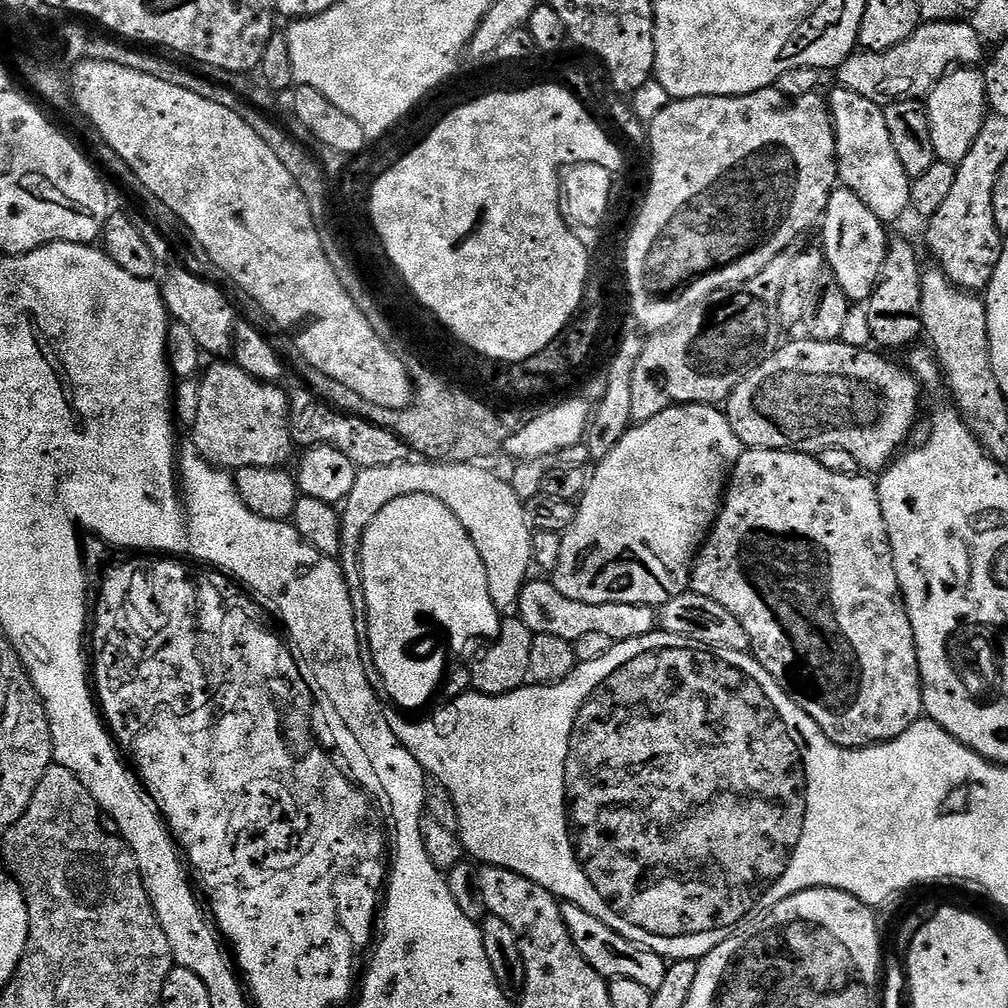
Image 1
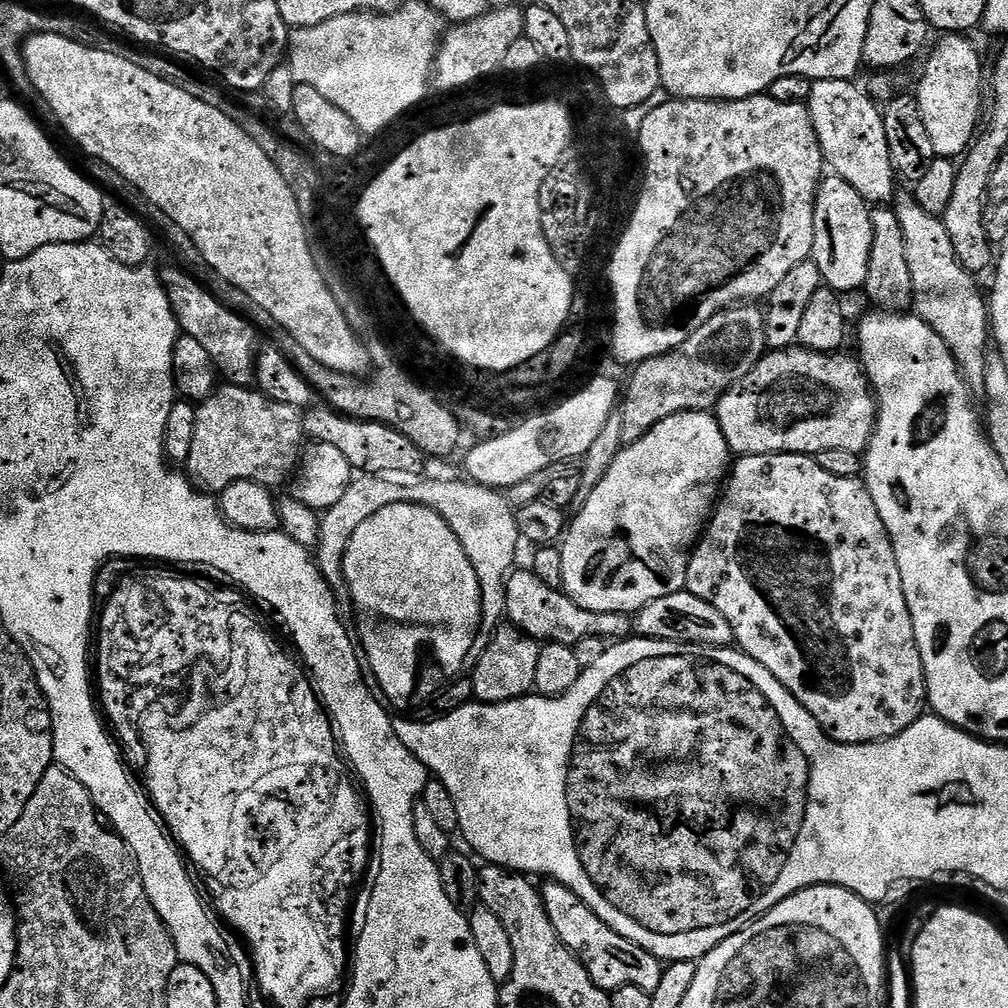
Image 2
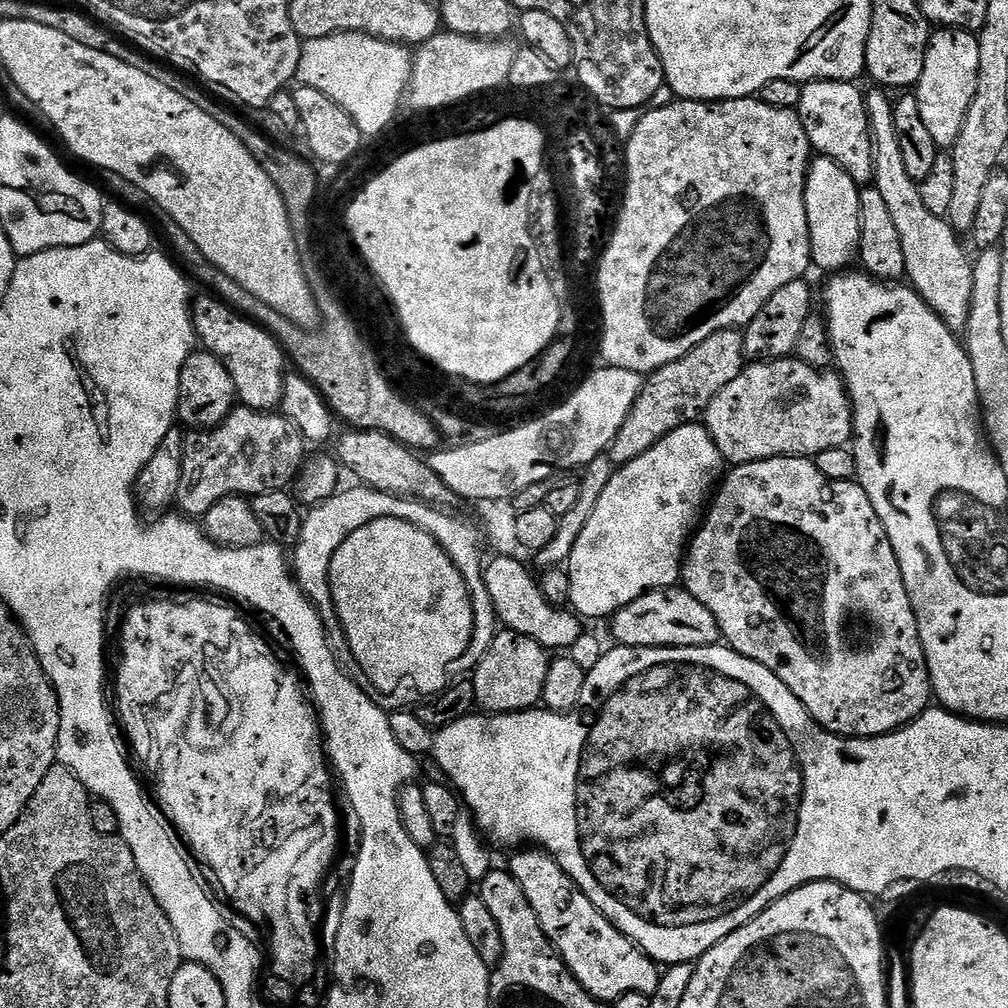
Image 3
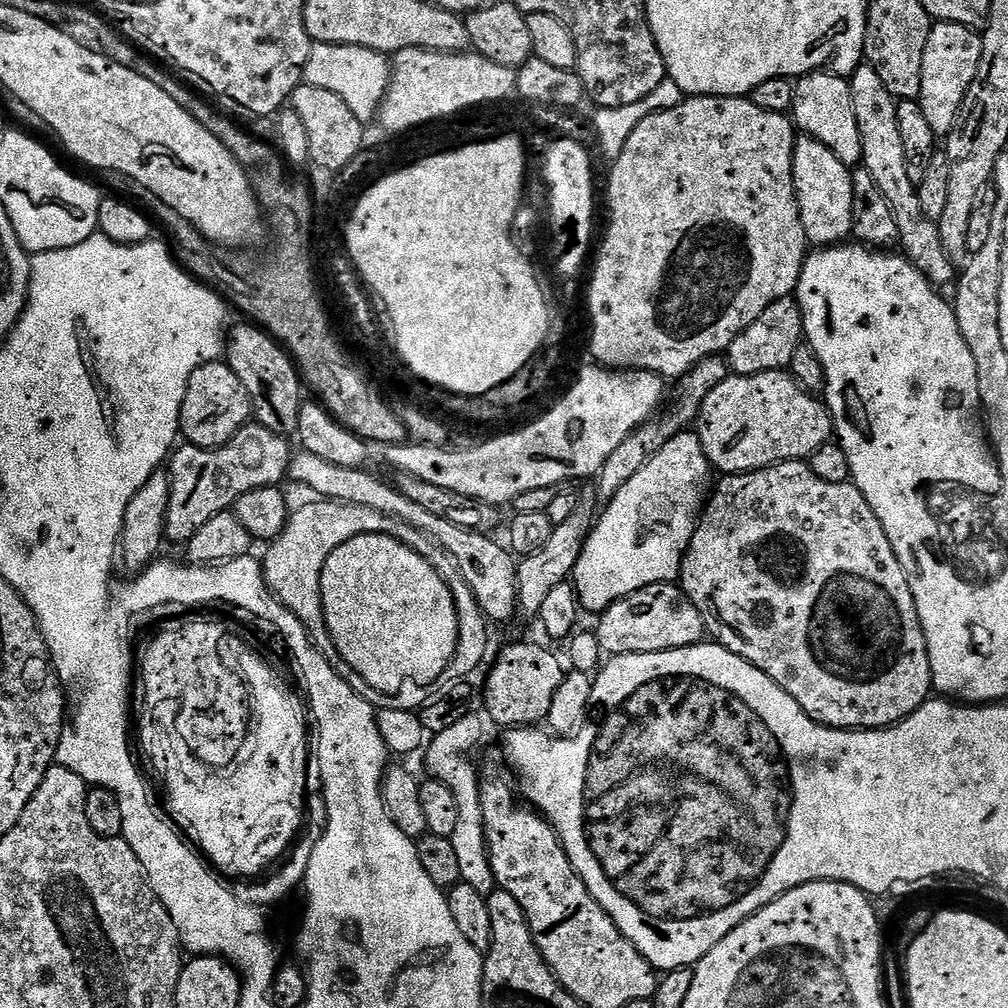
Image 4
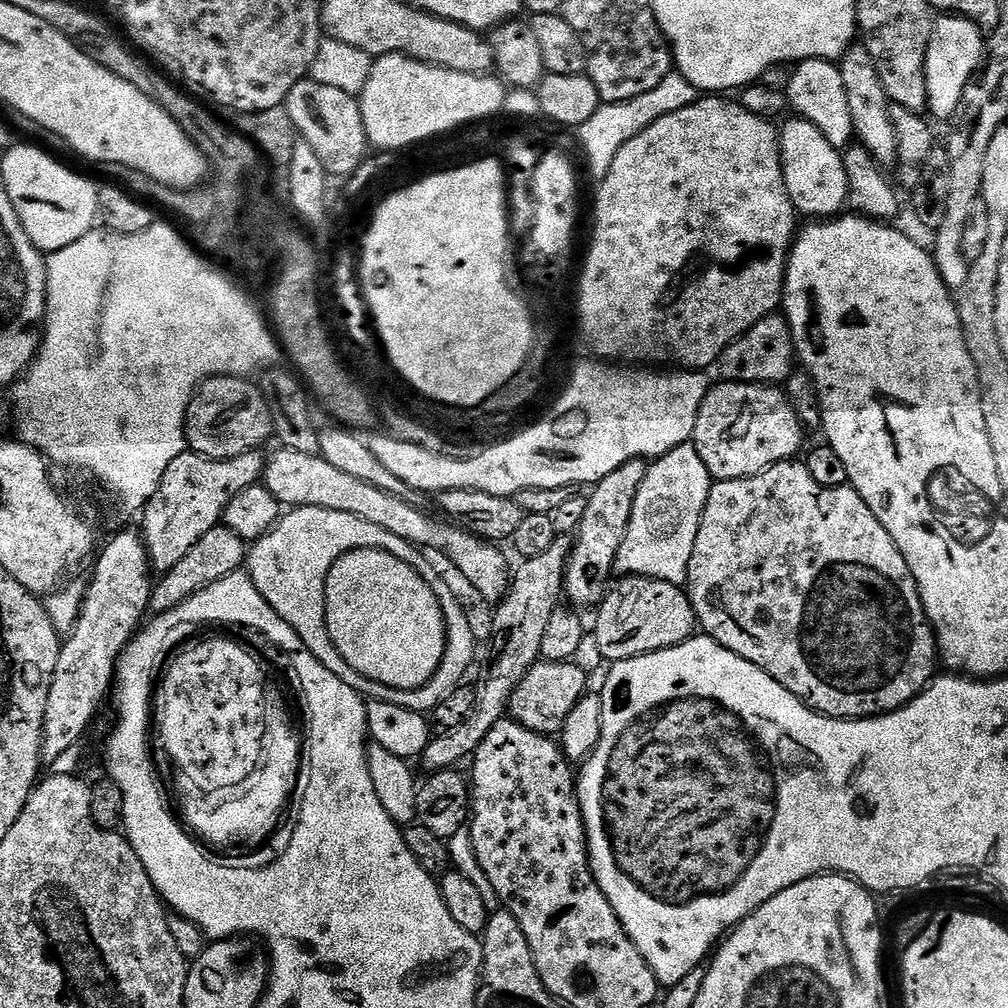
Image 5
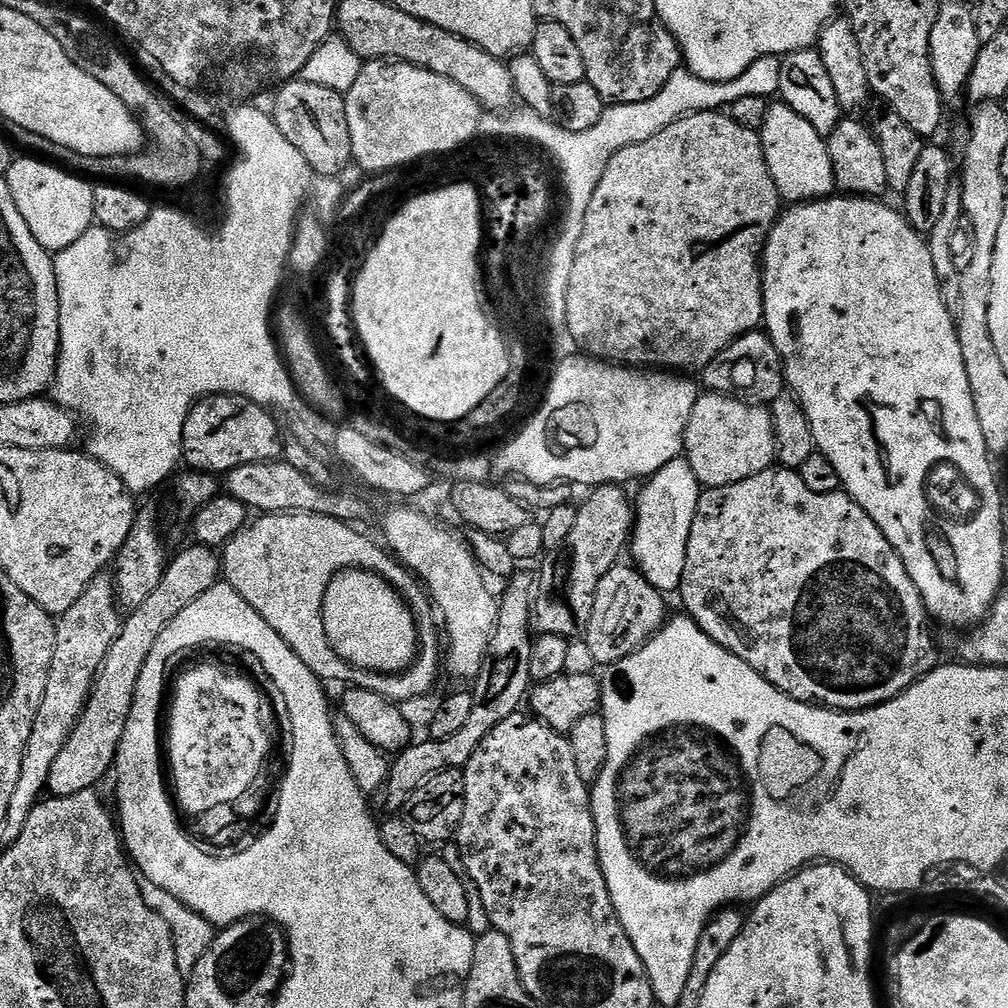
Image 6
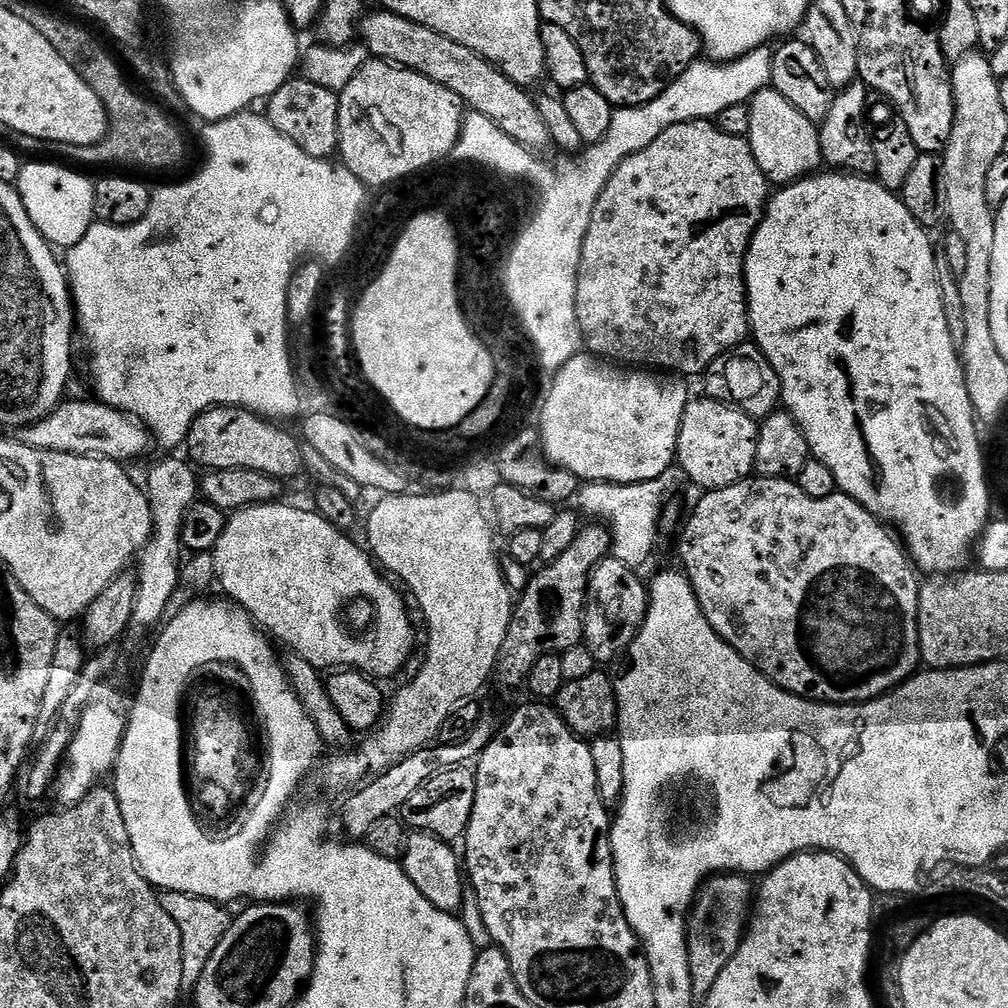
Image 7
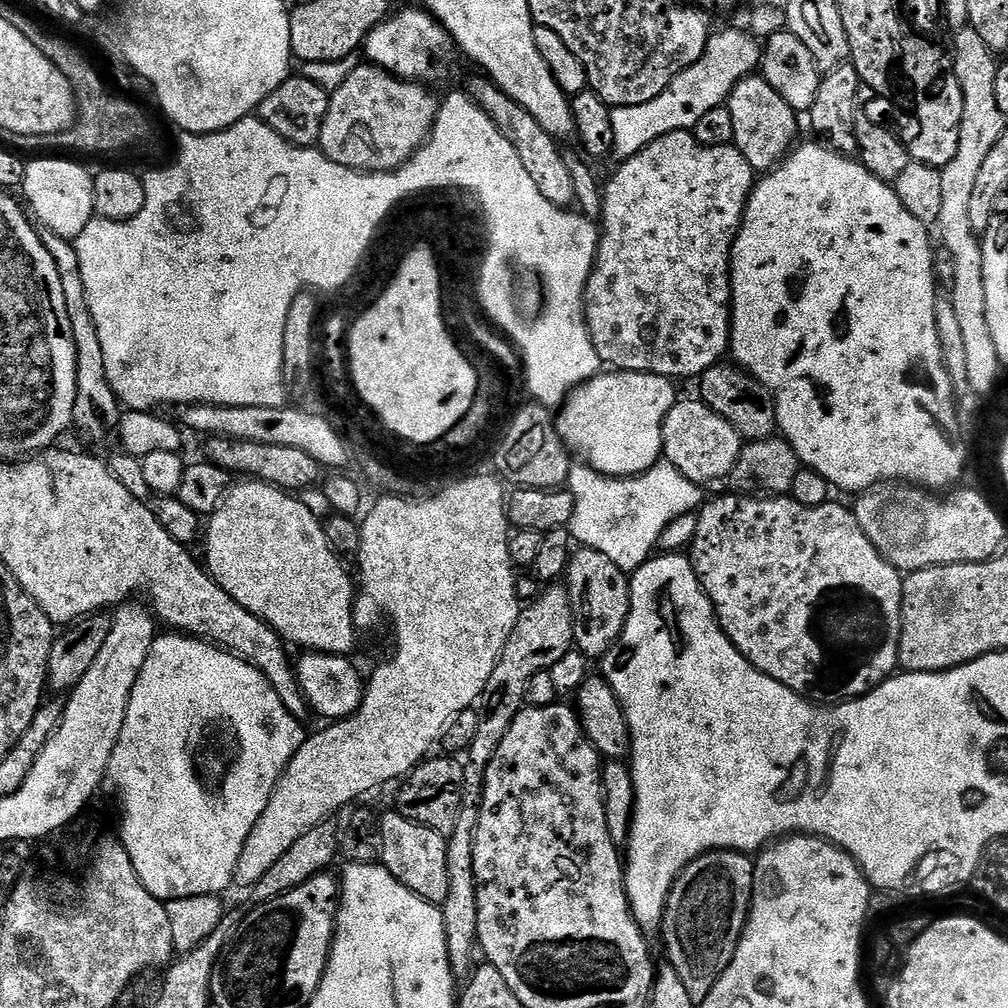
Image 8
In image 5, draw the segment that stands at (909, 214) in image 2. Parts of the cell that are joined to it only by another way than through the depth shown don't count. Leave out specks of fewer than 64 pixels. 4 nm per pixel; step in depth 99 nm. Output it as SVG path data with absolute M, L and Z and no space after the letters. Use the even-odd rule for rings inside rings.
M853 46L838 64L842 83L846 86L846 99L850 105L850 118L854 118L855 139L876 159L885 170L895 169L898 158L898 138L894 134L894 122L890 118L890 101L878 78L878 66L863 46Z

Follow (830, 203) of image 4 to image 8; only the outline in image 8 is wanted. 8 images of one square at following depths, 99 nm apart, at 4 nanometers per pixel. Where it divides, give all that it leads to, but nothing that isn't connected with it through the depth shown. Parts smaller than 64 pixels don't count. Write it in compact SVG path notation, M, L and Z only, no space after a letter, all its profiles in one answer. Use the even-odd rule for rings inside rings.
M751 74L738 81L728 96L726 106L730 110L730 118L734 118L732 143L746 158L746 162L750 162L753 172L763 174L772 171L781 160L787 157L797 143L796 131L800 128L799 122L796 121L799 120L798 114L789 106L786 98L782 98L782 94L778 94L778 90L774 90L774 86L766 83L763 75Z

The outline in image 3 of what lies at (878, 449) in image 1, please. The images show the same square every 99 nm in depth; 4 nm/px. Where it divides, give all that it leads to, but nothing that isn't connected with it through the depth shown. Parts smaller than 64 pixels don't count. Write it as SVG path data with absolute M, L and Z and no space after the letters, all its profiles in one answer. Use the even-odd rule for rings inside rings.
M795 358L787 360L762 360L749 363L710 402L704 412L702 423L708 429L720 457L729 465L749 464L769 460L775 456L802 456L815 458L824 450L845 447L852 439L852 404L844 381L832 370L811 368L806 362Z

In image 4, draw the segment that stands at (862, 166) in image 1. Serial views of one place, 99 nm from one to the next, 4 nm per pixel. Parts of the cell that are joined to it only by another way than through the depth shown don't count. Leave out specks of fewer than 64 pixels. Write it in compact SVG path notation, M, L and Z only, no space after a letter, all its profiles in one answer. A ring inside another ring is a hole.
M811 72L795 81L796 93L790 113L795 127L803 135L814 138L834 153L834 158L849 170L862 161L862 134L858 134L858 121L854 118L854 102L850 102L850 86L843 76L833 76L831 72Z

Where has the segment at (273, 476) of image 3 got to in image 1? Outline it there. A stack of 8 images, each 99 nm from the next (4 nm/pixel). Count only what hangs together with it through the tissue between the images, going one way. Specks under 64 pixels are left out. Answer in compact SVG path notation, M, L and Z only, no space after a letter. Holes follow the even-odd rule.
M212 362L205 367L200 380L202 399L198 410L198 422L194 429L197 452L210 464L225 470L242 467L284 468L292 456L294 441L288 418L289 393L280 389L276 382L265 382L246 374L235 362Z

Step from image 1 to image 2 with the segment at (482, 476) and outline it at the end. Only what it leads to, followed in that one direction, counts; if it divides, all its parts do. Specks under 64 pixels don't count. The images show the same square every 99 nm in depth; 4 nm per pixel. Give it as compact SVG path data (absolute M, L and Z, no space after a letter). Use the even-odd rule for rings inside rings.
M360 474L352 481L352 485L342 494L342 498L334 506L330 506L327 512L320 516L320 543L314 552L314 559L320 566L320 572L324 575L324 580L332 587L332 592L336 595L336 606L340 610L341 620L348 622L353 619L352 600L348 596L348 587L344 581L344 559L346 558L346 546L350 546L350 538L354 538L354 530L366 522L366 518L371 518L373 514L378 514L386 506L395 504L421 504L427 508L433 508L458 534L458 542L466 550L466 558L470 558L470 564L474 566L474 574L478 574L478 582L482 590L482 618L480 619L480 635L477 636L474 646L470 646L468 664L474 665L482 654L486 654L486 646L490 646L492 633L500 627L506 616L506 586L510 573L517 567L516 551L522 545L522 537L518 530L516 514L508 505L507 495L503 491L487 488L481 484L473 484L467 479L461 480L420 480L424 478L408 478L405 484L399 484L399 479L391 475L374 476L371 474Z

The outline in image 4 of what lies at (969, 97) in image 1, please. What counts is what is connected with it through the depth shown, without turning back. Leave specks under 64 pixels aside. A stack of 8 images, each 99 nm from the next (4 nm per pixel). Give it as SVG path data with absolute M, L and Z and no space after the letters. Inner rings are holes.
M954 22L933 23L930 38L926 38L926 54L922 54L922 90L918 102L922 106L922 114L926 114L926 122L930 122L930 130L934 130L937 138L947 137L956 125L960 107L974 82L974 74L981 58L982 35L977 29L958 26Z

